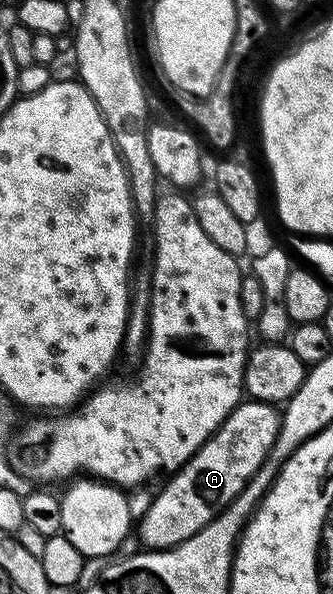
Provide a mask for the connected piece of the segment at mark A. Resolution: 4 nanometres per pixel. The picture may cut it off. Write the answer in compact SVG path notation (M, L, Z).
M242 401L194 456L168 479L172 480L156 494L147 513L140 520L138 517L137 536L139 532L139 540L143 543L140 545L147 550L176 548L228 508L270 457L279 433L280 419L278 409L272 404Z

